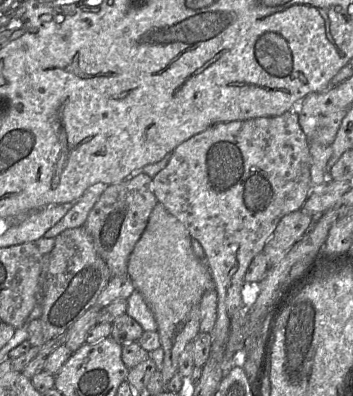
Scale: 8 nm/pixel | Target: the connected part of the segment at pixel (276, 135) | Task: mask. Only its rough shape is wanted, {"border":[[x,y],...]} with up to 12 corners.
{"border":[[298,114],[214,124],[153,178],[204,250],[223,377],[245,273],[311,192]]}

